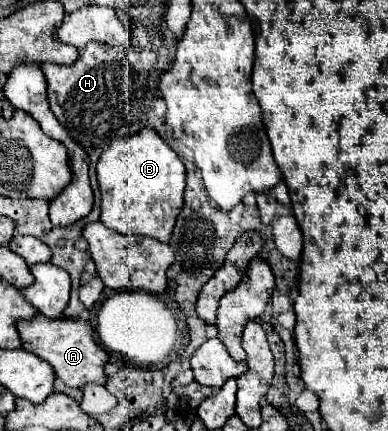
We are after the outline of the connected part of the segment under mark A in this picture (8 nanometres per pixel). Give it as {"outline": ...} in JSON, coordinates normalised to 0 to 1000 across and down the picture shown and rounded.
{"outline":[[[95,731],[85,745],[49,745],[44,763],[54,777],[59,810],[121,838],[168,893],[209,903],[219,889],[250,889],[250,893],[276,889],[271,842],[281,824],[271,810],[260,810],[255,796],[245,796],[240,759],[224,745],[173,740],[173,735],[121,740],[116,731]]]}

